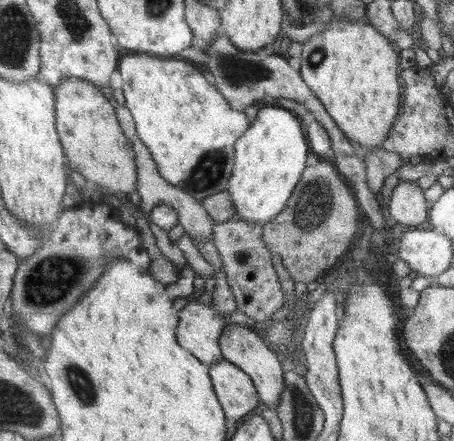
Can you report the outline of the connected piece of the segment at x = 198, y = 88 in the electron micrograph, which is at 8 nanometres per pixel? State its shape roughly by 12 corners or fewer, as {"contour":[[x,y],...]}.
{"contour":[[124,56],[138,138],[164,180],[226,191],[250,124],[181,58]]}

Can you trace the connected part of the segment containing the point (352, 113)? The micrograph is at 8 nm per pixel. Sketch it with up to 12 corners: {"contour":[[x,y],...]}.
{"contour":[[331,20],[300,74],[348,140],[381,148],[400,114],[397,47]]}

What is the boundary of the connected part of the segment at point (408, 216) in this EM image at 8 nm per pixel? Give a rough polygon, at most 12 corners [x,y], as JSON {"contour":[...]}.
{"contour":[[400,180],[389,192],[393,223],[428,220],[428,202],[416,181]]}

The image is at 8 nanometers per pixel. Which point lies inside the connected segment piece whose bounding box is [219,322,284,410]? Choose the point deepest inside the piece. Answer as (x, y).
(240, 345)

